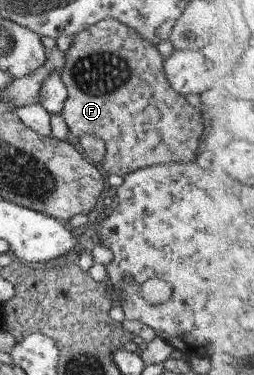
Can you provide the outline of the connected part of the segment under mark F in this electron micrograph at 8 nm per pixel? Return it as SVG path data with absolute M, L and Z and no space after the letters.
M103 19L102 21L87 27L87 29L73 37L69 48L64 52L64 62L63 67L59 72L61 83L63 83L63 87L65 87L66 91L66 99L60 113L61 119L63 119L67 125L68 133L73 137L79 138L84 134L95 134L96 137L101 137L103 143L105 143L105 154L102 167L103 171L108 175L111 175L112 173L128 174L129 172L145 167L164 165L165 163L172 162L188 163L199 161L203 158L205 145L209 145L209 143L207 143L207 137L209 137L209 135L205 135L207 126L199 111L198 102L178 95L173 89L171 89L165 79L162 69L162 60L156 47L151 45L149 41L141 38L133 29L122 25L115 19Z

